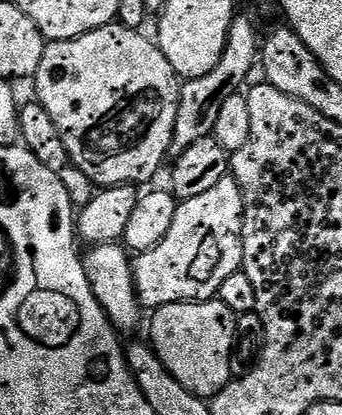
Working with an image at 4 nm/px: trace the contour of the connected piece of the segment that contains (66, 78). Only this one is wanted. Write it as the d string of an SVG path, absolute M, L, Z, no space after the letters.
M114 23L104 25L70 41L50 41L39 59L35 74L36 100L59 127L59 135L67 153L79 171L91 179L94 186L132 185L141 187L161 169L165 156L170 156L175 131L175 115L179 111L182 82L167 63L156 40L144 37L144 32Z

